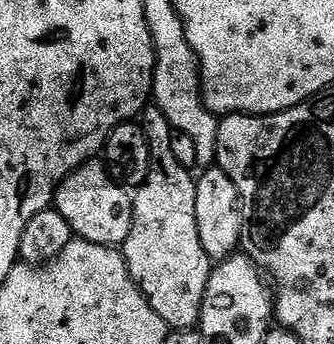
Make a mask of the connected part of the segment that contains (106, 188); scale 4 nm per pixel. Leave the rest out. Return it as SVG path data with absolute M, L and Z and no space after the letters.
M92 159L69 174L55 190L53 207L69 223L72 234L78 240L93 245L122 247L131 230L133 197L111 176L102 160Z

